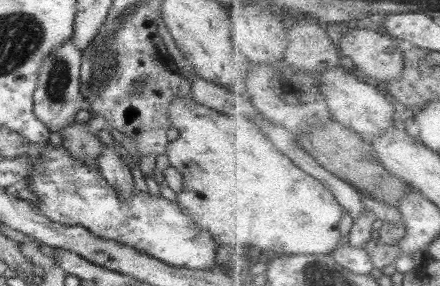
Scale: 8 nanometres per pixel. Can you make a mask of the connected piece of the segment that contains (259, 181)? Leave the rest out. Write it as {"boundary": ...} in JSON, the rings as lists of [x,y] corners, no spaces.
{"boundary":[[[187,94],[186,98],[176,98],[168,105],[169,120],[173,128],[179,130],[179,137],[167,145],[165,154],[168,156],[169,164],[171,167],[176,168],[183,175],[183,188],[181,192],[177,192],[177,203],[183,207],[185,213],[189,213],[189,218],[193,219],[193,222],[199,224],[201,228],[211,233],[215,242],[219,245],[243,245],[245,244],[251,248],[256,254],[260,255],[259,246],[263,250],[275,250],[279,254],[285,254],[289,252],[291,255],[318,255],[326,254],[331,255],[333,251],[337,250],[337,246],[343,244],[341,238],[343,238],[343,232],[341,232],[341,220],[343,220],[343,212],[345,208],[335,193],[326,185],[315,178],[312,174],[309,174],[303,168],[299,168],[295,164],[295,160],[290,156],[287,156],[285,152],[281,152],[277,148],[276,144],[273,144],[273,140],[269,138],[268,134],[265,134],[264,130],[259,128],[259,124],[251,122],[247,117],[228,117],[227,115],[212,110],[211,108],[203,107],[201,104],[195,103],[192,100],[191,94]]]}

